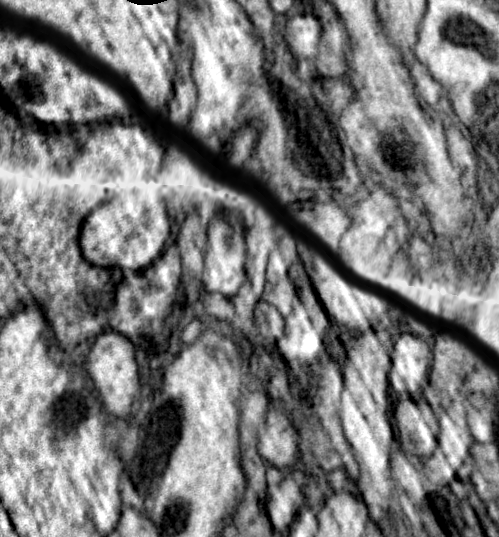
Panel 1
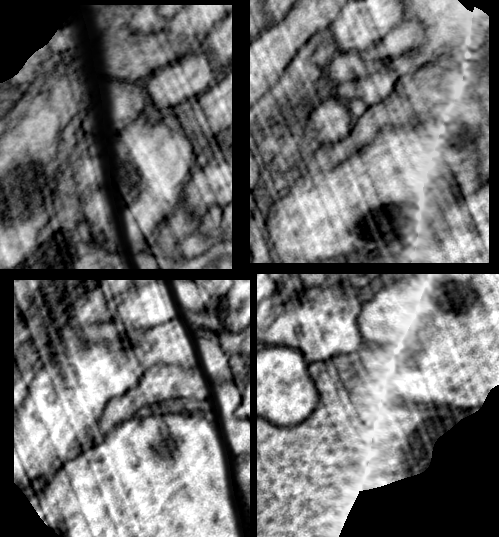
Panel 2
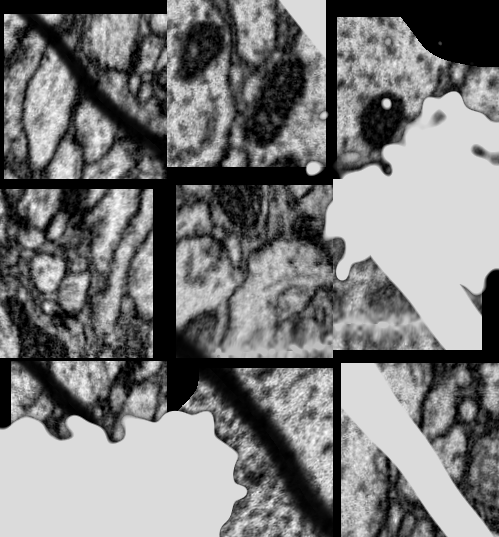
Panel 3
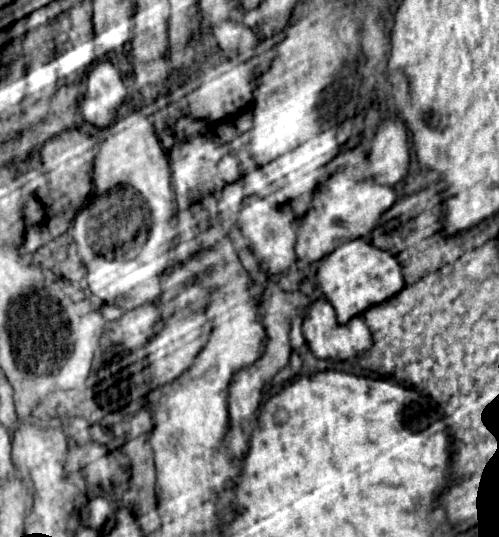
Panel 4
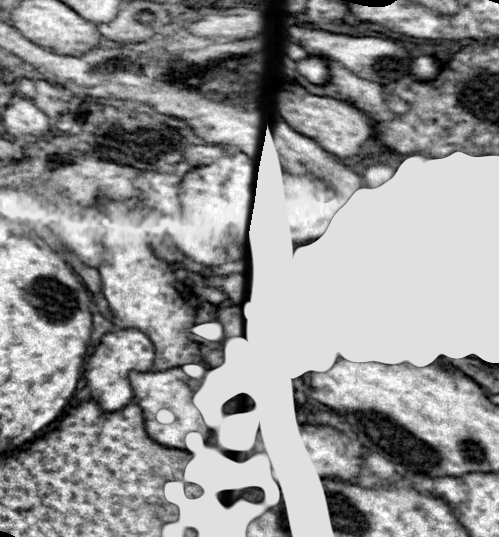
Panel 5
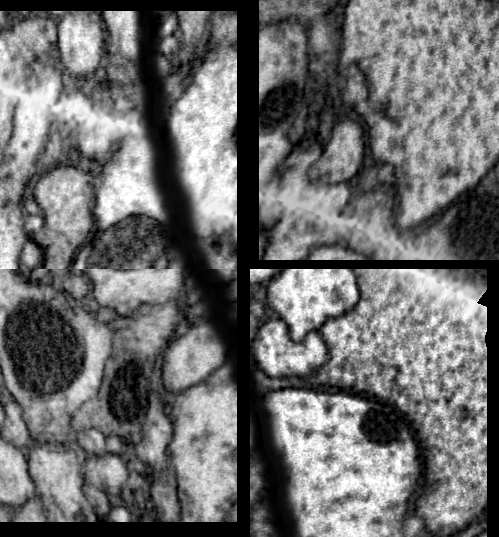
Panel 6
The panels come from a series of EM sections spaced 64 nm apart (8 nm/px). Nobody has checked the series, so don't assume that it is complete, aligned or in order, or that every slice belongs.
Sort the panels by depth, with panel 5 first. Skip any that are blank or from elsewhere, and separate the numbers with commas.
5, 3, 1, 2, 4, 6

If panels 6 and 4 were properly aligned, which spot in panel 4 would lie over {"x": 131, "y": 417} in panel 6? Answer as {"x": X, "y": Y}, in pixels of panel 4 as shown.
{"x": 113, "y": 408}

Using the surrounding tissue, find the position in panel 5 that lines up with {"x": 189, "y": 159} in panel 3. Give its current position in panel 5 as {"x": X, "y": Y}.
{"x": 440, "y": 530}

